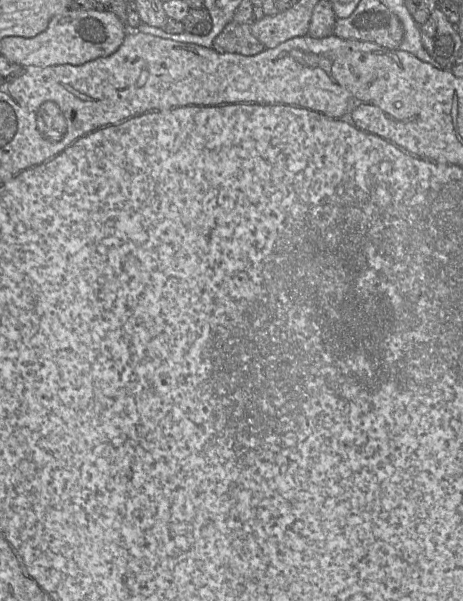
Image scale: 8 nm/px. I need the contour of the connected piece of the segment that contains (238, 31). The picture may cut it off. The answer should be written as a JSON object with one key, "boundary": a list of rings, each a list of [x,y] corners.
{"boundary":[[[231,21],[214,38],[212,48],[219,53],[252,56],[262,52],[265,46],[252,34],[251,23]]]}

